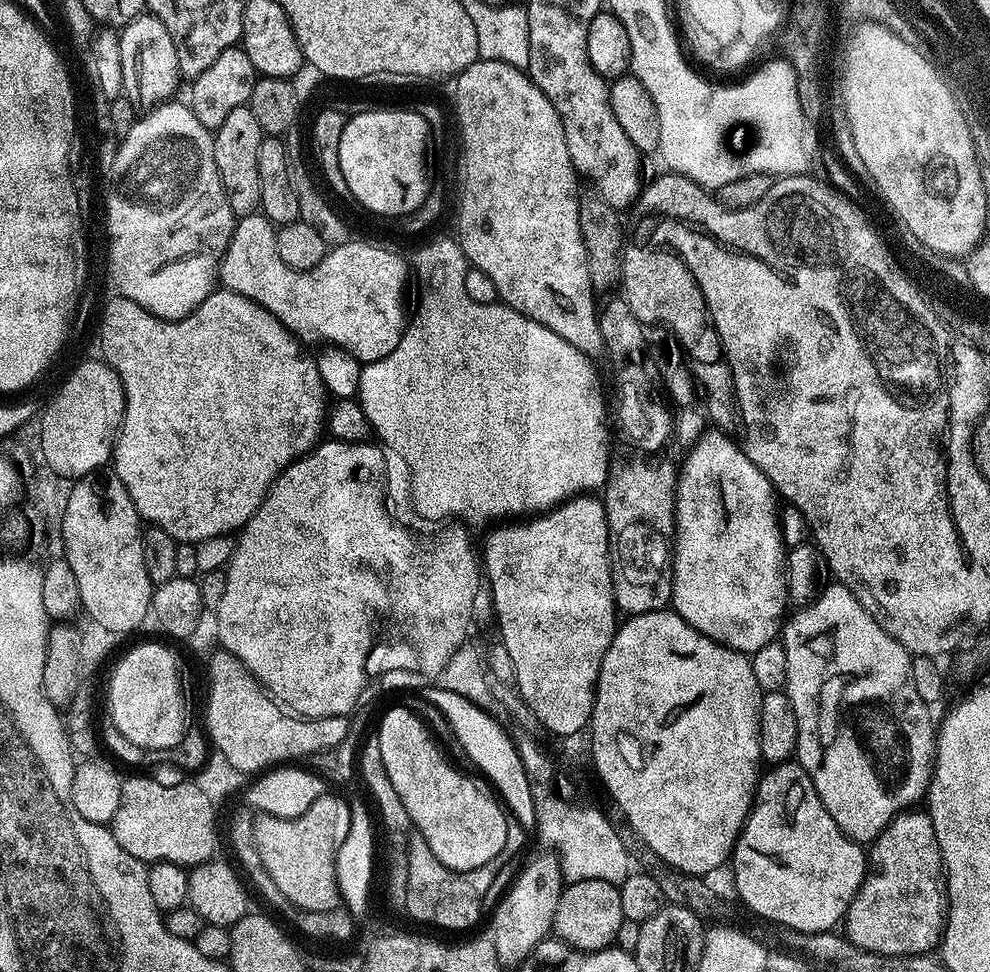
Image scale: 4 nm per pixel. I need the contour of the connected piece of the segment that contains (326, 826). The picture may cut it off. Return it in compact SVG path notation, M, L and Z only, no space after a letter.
M325 794L298 817L257 815L253 819L254 842L266 866L266 874L274 878L274 886L290 902L308 912L333 912L341 907L339 888L335 882L335 858L350 827L349 801Z

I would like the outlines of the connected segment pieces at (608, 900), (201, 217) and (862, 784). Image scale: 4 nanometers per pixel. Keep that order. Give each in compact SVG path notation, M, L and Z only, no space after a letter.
M598 878L571 881L561 891L558 910L554 910L552 932L555 939L577 948L579 952L601 952L615 945L618 926L625 920L619 887Z
M165 102L145 111L132 125L126 135L117 143L113 169L110 170L111 229L112 229L112 268L115 281L127 292L126 298L138 302L150 314L159 320L181 320L191 314L204 299L217 287L220 259L228 249L232 231L236 228L238 217L230 210L230 202L226 202L226 194L222 186L222 178L218 174L218 165L214 163L213 133L198 118L194 118L191 107L187 103Z
M832 582L828 589L821 591L811 604L791 613L790 619L782 628L782 643L786 650L786 691L794 706L794 718L798 718L798 742L796 743L795 759L810 774L810 782L814 782L814 790L818 790L818 798L822 798L822 806L830 810L830 818L838 822L844 834L861 846L871 845L882 830L899 812L909 811L913 806L928 795L928 785L932 782L932 773L936 763L937 725L932 725L933 709L922 702L918 690L914 690L914 674L912 673L912 653L907 652L899 642L881 624L872 617L854 598L854 594L839 582Z

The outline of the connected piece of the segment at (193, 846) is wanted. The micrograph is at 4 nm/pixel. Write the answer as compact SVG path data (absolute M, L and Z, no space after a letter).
M132 776L123 781L121 801L110 821L110 827L118 846L134 858L145 862L165 860L185 866L203 864L213 859L216 848L216 812L213 802L206 798L194 782L188 784L159 784L148 776Z

